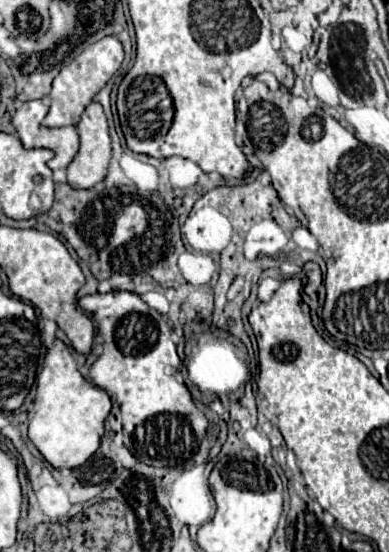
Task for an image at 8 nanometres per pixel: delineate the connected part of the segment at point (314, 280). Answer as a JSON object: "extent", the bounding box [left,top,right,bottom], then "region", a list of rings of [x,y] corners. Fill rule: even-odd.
{"extent":[303,263,321,295],"region":[[[305,263],[303,265],[303,273],[307,275],[307,285],[305,285],[305,293],[313,295],[317,293],[319,285],[321,285],[321,269],[317,263]]]}

